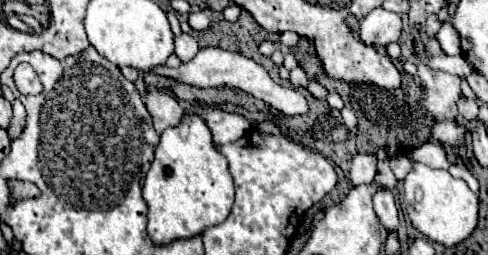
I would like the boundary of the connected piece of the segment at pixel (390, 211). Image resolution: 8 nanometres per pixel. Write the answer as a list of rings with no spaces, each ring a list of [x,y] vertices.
[[[378,189],[378,193],[374,195],[374,211],[382,223],[382,227],[392,233],[398,229],[398,209],[394,205],[394,195],[392,191],[386,189]]]

